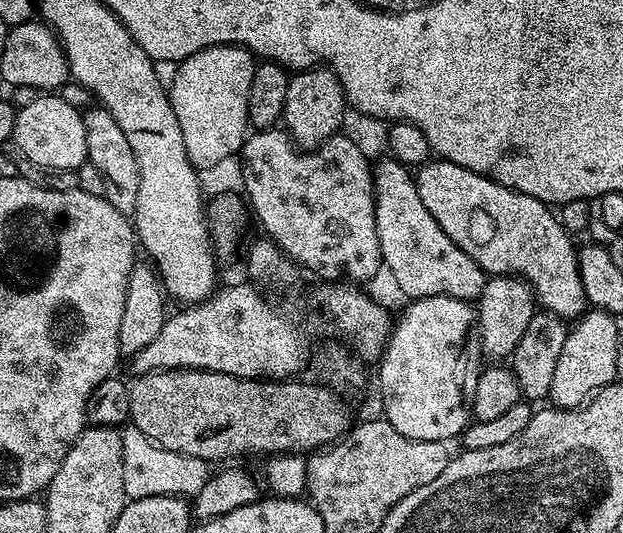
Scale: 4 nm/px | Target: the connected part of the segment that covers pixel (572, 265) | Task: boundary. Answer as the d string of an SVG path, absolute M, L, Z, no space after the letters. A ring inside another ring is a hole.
M432 158L422 165L415 176L415 185L417 194L421 194L421 202L425 202L425 210L437 218L437 226L441 226L441 230L445 230L445 234L449 234L449 238L453 238L453 242L457 242L457 246L461 246L461 250L465 250L484 272L491 276L517 276L526 281L536 301L554 316L578 318L588 311L585 286L581 286L576 241L563 229L563 223L548 205L442 158Z

